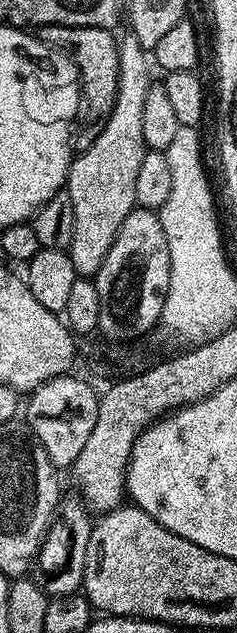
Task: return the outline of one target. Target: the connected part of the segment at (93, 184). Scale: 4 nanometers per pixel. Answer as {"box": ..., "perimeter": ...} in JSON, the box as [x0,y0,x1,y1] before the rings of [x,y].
{"box":[65,31,153,279],"perimeter":[[[130,31],[124,32],[124,37],[120,36],[118,43],[119,74],[113,111],[105,127],[101,127],[101,135],[97,135],[97,139],[93,139],[93,143],[89,143],[89,147],[72,160],[71,170],[67,172],[65,192],[69,199],[73,199],[73,243],[69,252],[76,274],[83,279],[94,278],[98,273],[101,263],[105,263],[105,255],[109,255],[109,247],[113,247],[113,239],[117,239],[117,231],[121,231],[121,223],[125,223],[131,210],[136,208],[137,170],[141,167],[141,159],[149,152],[145,143],[145,95],[149,95],[153,84],[153,65],[149,60],[148,50],[137,43]]]}

